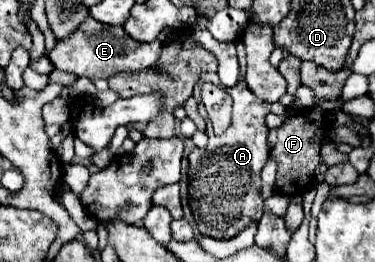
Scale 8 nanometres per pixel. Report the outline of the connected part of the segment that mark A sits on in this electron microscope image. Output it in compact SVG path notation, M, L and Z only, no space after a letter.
M236 42L238 48L238 60L240 60L240 78L238 84L228 88L230 96L234 98L234 114L230 128L218 136L213 131L211 121L207 116L205 107L201 100L201 86L204 82L220 85L220 79L215 72L202 74L200 84L194 86L192 97L197 101L199 114L207 121L206 134L208 144L206 152L212 156L188 156L188 200L192 208L194 222L198 224L200 234L224 240L234 238L244 228L248 228L252 222L258 222L262 218L262 180L260 170L264 168L268 156L270 156L270 142L268 142L268 128L264 124L266 114L270 112L270 104L258 100L246 86L244 86L244 70L246 70L246 52L244 44Z

